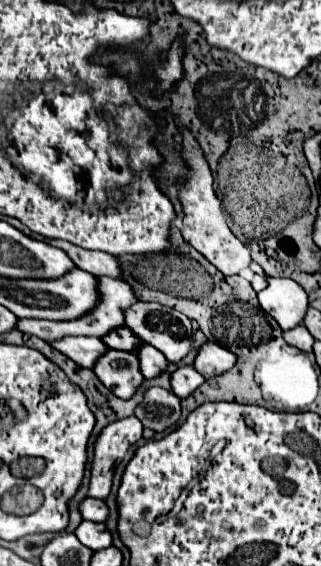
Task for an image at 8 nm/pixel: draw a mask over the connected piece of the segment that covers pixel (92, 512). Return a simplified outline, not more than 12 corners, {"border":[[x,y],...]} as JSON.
{"border":[[102,499],[80,501],[82,519],[102,523],[108,507]]}

